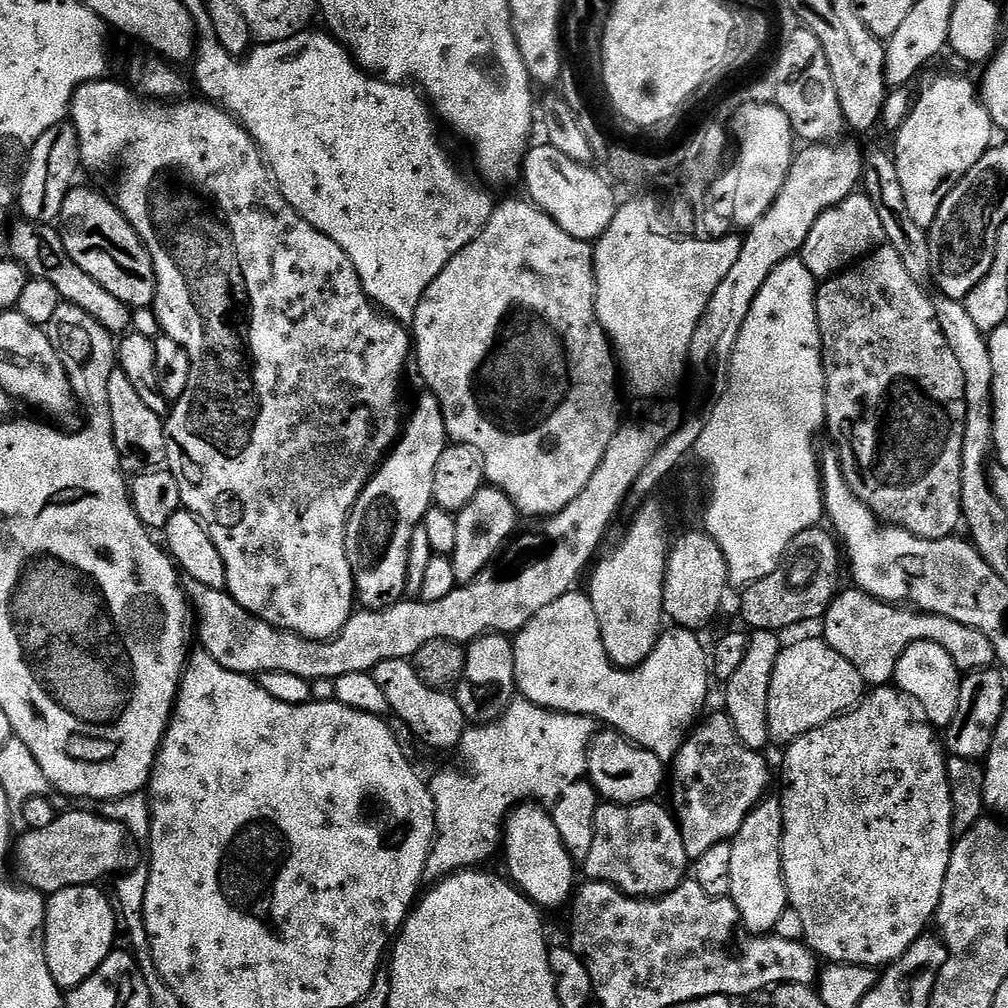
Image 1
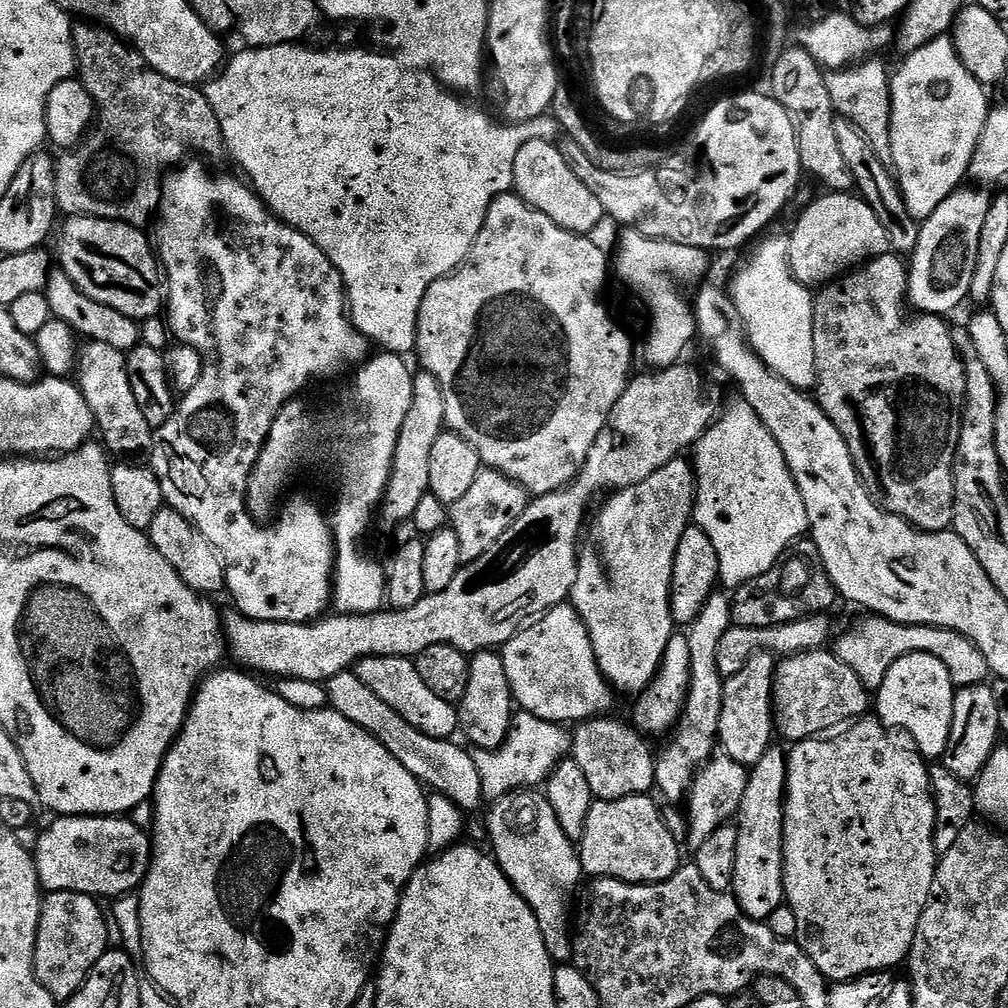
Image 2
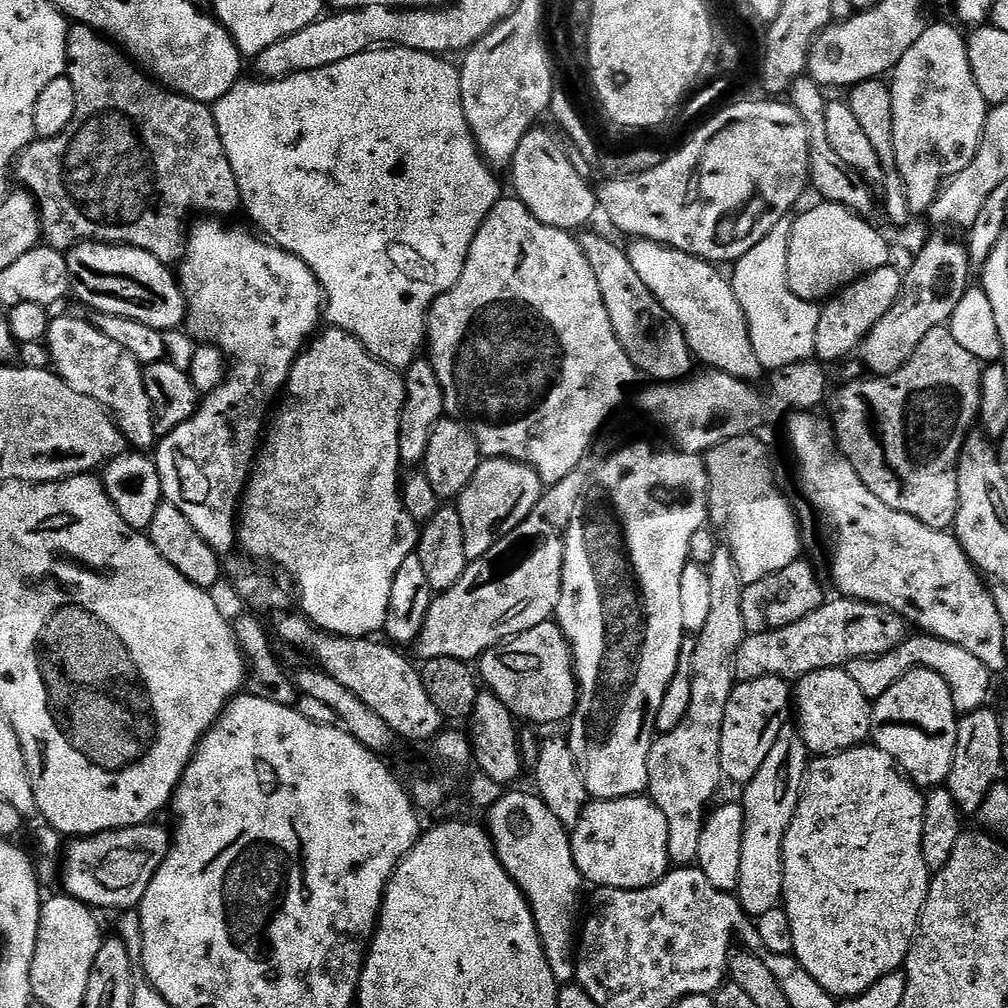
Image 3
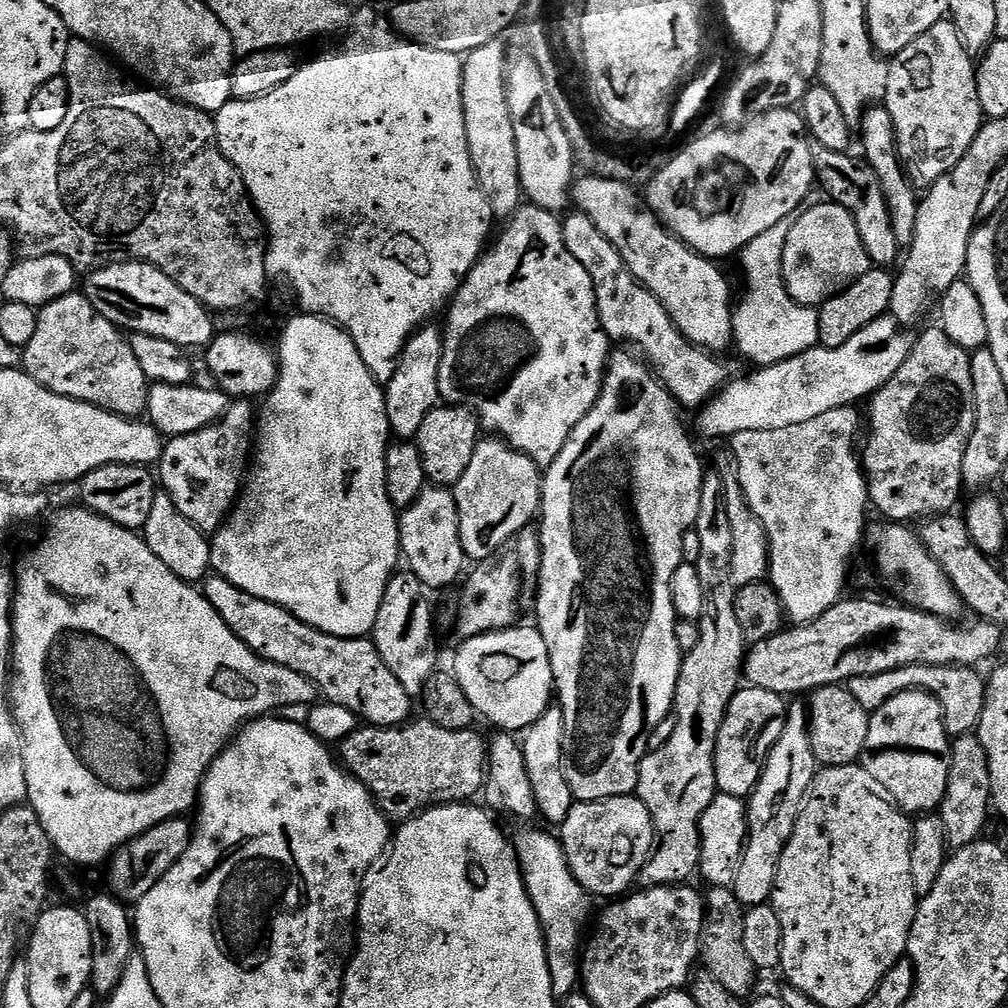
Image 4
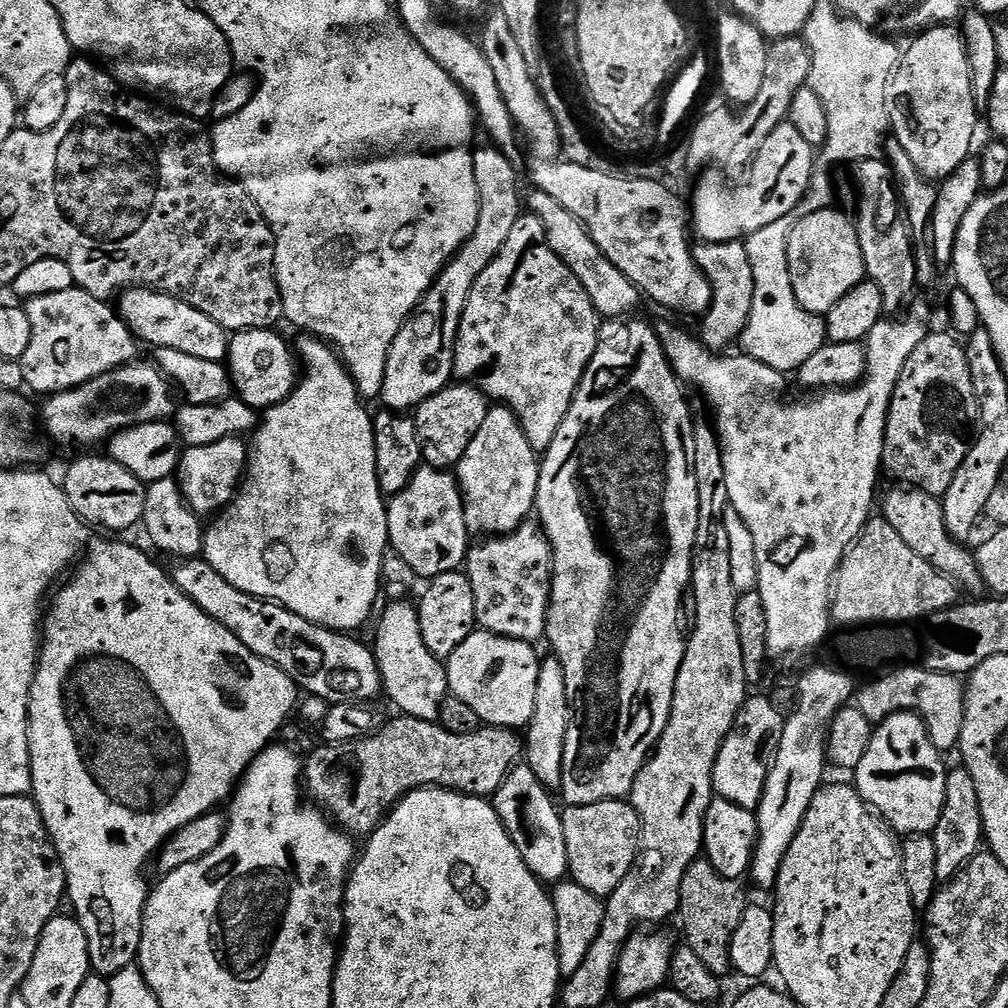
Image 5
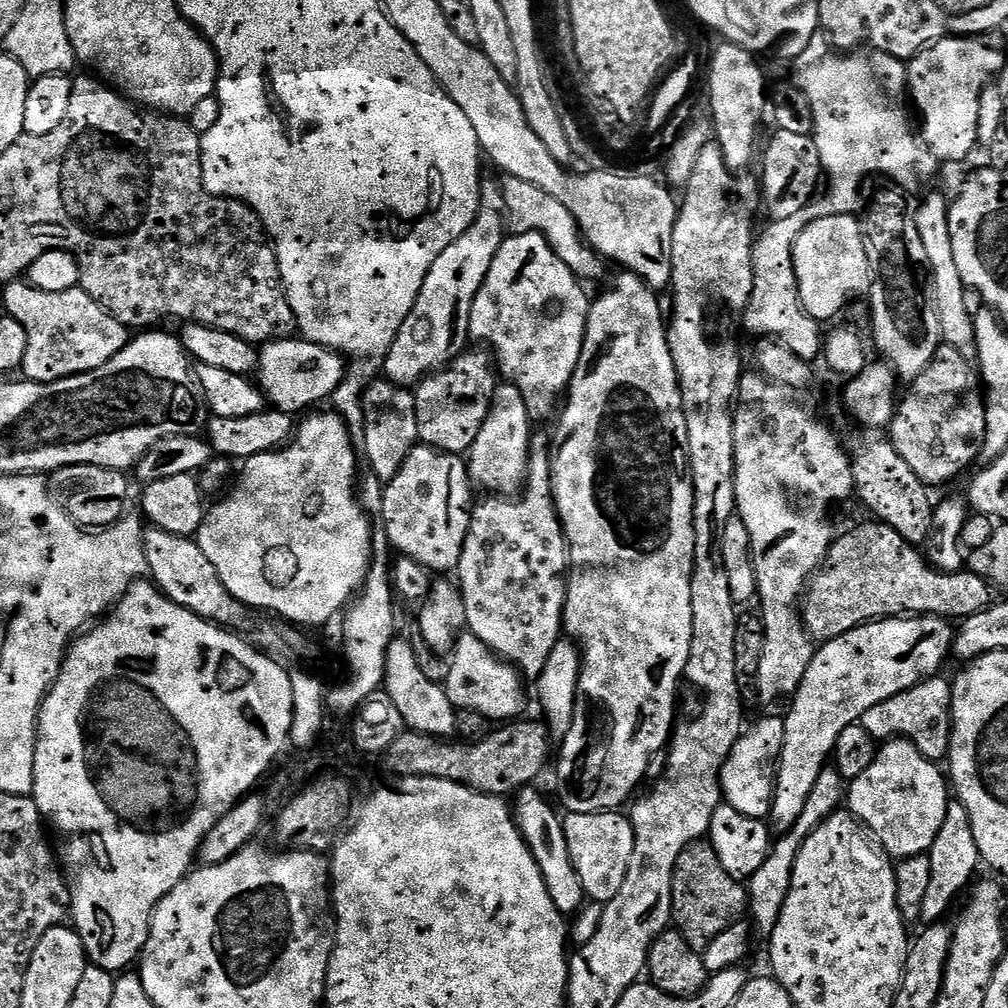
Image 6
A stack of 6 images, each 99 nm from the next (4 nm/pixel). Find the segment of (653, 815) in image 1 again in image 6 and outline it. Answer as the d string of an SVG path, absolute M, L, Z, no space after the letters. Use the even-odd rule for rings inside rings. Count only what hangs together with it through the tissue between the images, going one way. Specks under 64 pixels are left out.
M623 811L568 812L563 817L566 845L569 847L570 862L576 871L585 897L589 901L606 905L614 894L622 890L634 854L634 830L631 819Z

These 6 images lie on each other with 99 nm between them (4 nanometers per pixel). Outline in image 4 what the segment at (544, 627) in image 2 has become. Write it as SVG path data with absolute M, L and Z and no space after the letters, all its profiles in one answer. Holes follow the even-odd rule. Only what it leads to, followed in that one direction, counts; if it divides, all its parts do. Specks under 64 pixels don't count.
M520 627L467 637L456 656L454 675L462 690L466 690L466 698L470 698L483 719L485 716L500 730L527 730L554 704L556 679L548 657L546 638L542 638L539 627Z

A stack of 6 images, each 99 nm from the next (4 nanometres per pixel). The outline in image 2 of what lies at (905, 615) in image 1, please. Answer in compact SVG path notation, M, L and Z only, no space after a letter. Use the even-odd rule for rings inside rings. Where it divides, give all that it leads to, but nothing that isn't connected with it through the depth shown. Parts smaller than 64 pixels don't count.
M868 614L865 617L865 620L857 622L853 632L846 633L840 641L839 639L835 641L836 645L834 644L836 657L846 662L846 666L850 666L854 674L858 674L865 688L869 690L880 688L886 678L886 670L890 670L890 666L894 666L898 658L911 652L934 654L934 658L938 658L946 666L946 670L950 670L952 682L957 689L982 684L989 679L990 673L986 658L968 637L954 630L935 628L935 626L899 624L875 614Z

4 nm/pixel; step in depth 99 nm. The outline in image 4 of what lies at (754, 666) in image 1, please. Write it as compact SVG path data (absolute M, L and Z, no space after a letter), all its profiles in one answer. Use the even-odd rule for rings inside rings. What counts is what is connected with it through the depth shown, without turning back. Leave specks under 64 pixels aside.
M744 686L734 694L718 730L716 743L716 786L720 792L741 798L751 797L770 750L774 750L774 742L782 738L782 726L786 726L789 707L789 701L774 694L774 690Z

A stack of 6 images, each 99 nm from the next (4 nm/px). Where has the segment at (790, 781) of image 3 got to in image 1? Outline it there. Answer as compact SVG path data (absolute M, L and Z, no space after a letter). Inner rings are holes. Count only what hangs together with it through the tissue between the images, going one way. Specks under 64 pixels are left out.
M772 799L761 800L746 822L742 822L742 830L738 830L738 834L730 841L730 899L736 904L739 923L757 934L771 933L778 918L790 908L780 853L784 833L784 806L779 799Z

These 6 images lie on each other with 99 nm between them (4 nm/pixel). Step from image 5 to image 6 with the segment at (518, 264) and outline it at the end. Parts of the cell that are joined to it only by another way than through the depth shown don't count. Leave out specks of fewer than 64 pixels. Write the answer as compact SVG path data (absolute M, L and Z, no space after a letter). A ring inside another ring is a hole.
M517 232L502 242L474 298L468 323L469 337L489 344L484 346L490 349L499 375L521 391L533 421L544 420L552 411L557 411L580 361L590 307L590 296L584 293L583 287L585 285L572 273L570 266L552 251L542 232Z

